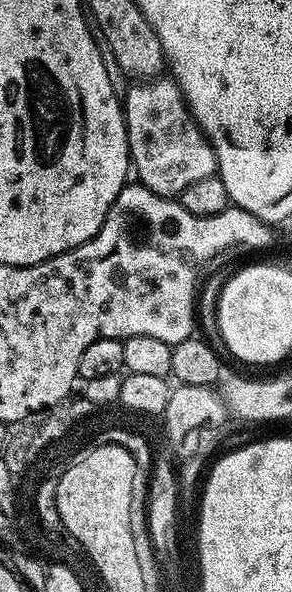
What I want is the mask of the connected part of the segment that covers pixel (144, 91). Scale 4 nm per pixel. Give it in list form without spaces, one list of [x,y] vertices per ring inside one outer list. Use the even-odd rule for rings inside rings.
[[[169,77],[156,83],[144,82],[125,95],[125,122],[129,163],[142,186],[164,197],[177,197],[193,181],[216,174],[215,151],[204,137]]]

